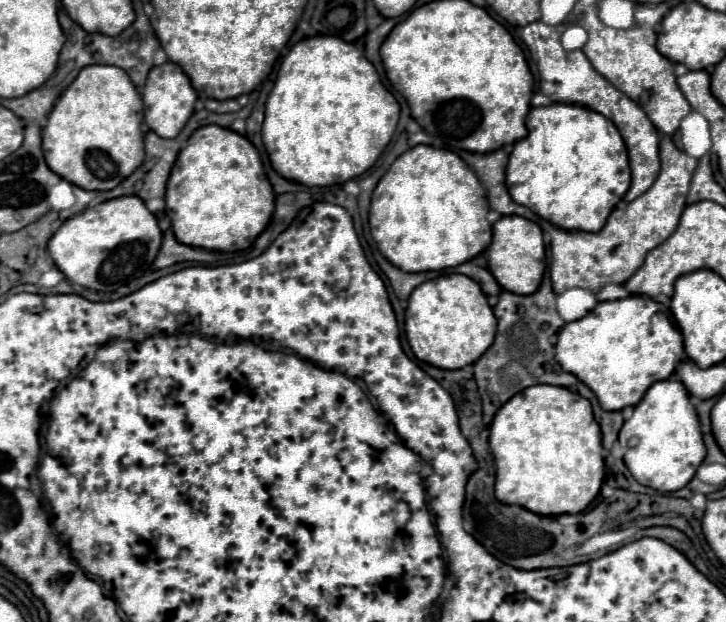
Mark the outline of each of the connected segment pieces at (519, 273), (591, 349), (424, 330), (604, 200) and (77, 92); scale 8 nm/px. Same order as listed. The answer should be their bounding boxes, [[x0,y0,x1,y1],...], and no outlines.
[[488,215,544,295],[556,295,684,411],[404,273,496,369],[506,103,630,233],[42,65,144,191]]

